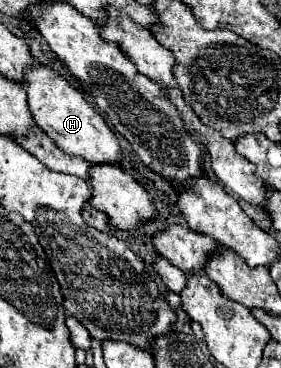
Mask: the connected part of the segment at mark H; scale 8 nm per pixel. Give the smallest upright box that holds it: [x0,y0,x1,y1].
[27,66,123,164]

